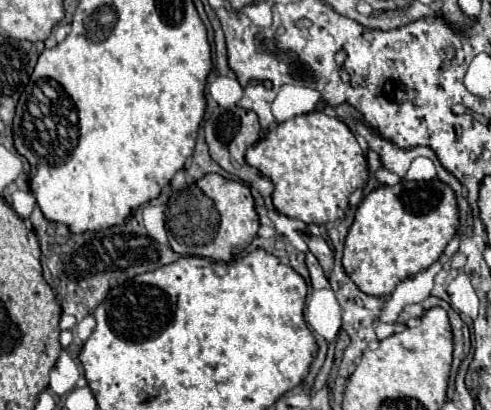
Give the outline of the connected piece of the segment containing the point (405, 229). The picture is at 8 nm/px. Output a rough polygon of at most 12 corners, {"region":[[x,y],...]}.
{"region":[[401,181],[357,207],[343,267],[389,295],[459,229],[447,183]]}

